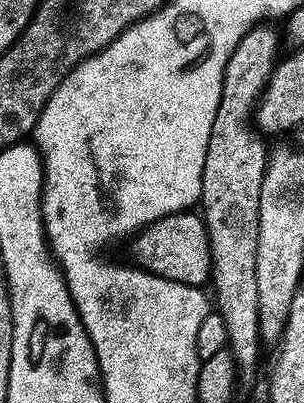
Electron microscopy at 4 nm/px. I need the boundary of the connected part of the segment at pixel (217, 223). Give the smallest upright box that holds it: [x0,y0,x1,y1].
[199,23,280,386]

